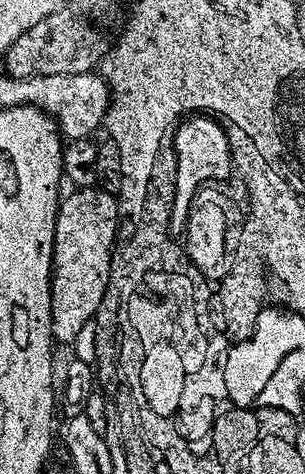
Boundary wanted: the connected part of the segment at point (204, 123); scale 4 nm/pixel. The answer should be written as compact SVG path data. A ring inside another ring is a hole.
M196 114L185 119L175 129L172 144L173 142L176 154L176 177L172 182L175 186L175 200L169 222L169 234L178 240L185 237L188 210L199 190L207 184L224 182L222 180L226 179L230 172L233 173L234 167L228 136L223 125L213 117Z

